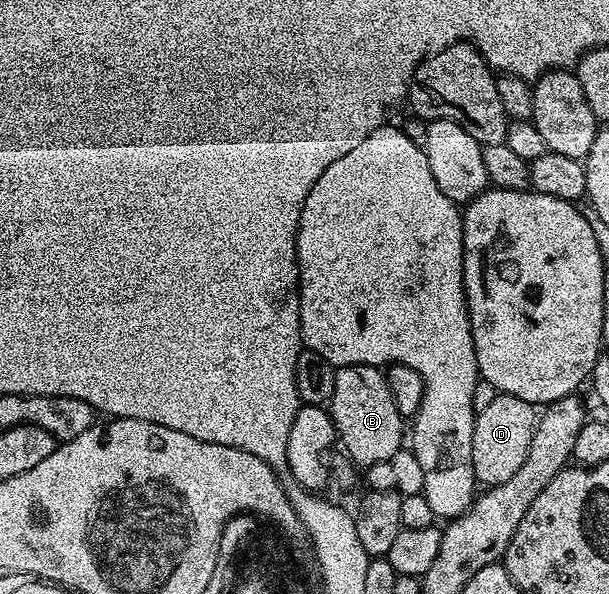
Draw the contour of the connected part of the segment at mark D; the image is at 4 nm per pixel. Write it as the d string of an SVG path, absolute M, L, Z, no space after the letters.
M494 393L492 397L482 410L480 407L476 411L471 440L473 471L478 483L485 488L511 480L511 476L515 476L515 472L523 468L523 462L531 452L533 428L537 425L539 417L538 407L531 405L527 400L499 393Z

